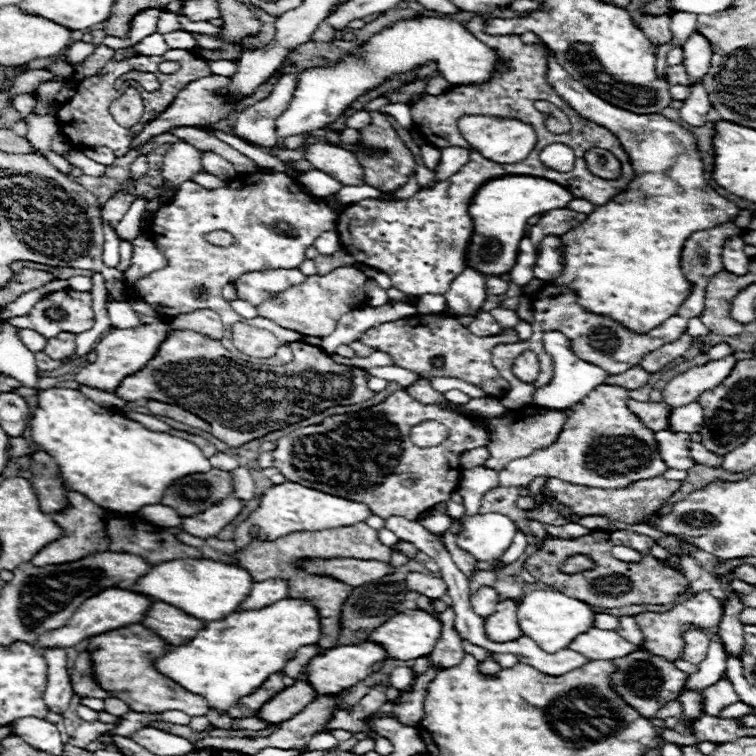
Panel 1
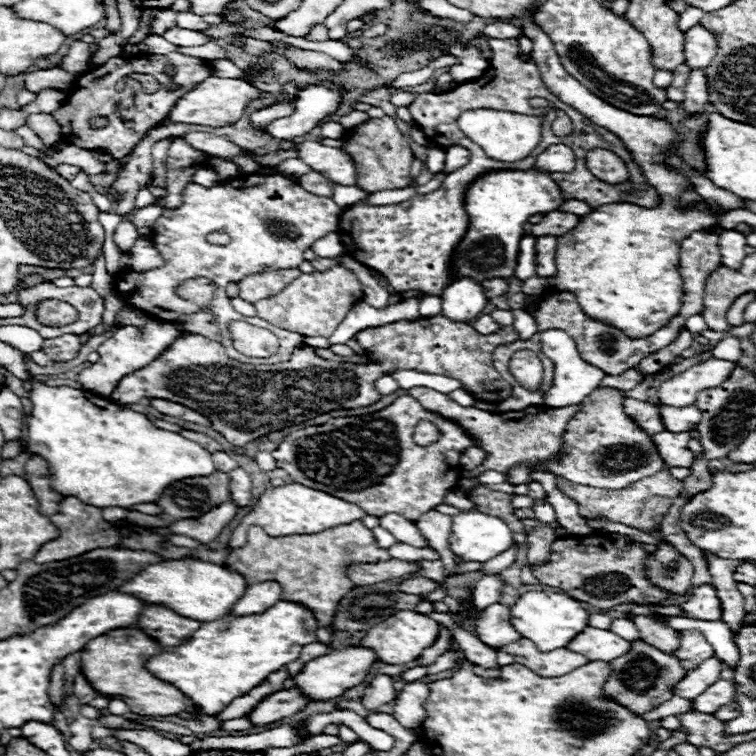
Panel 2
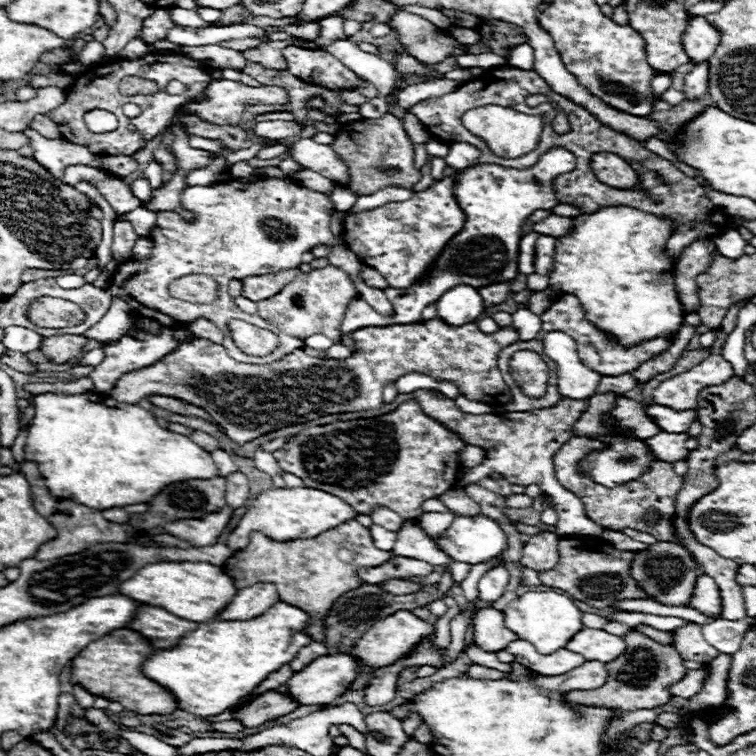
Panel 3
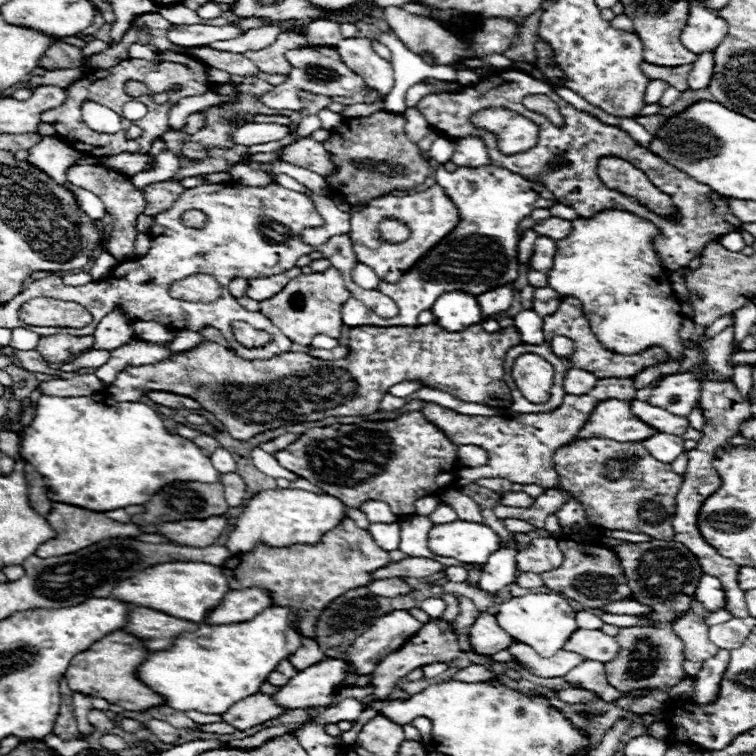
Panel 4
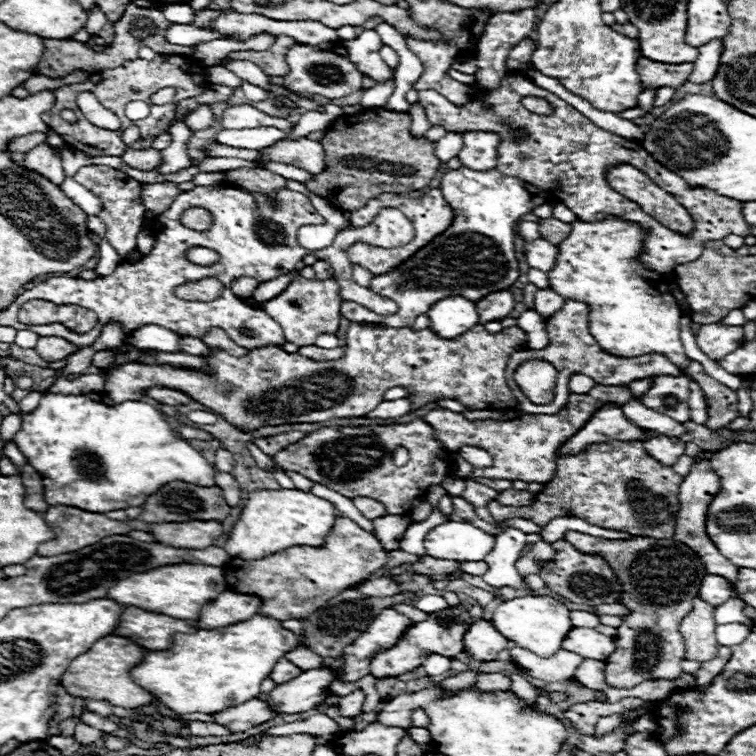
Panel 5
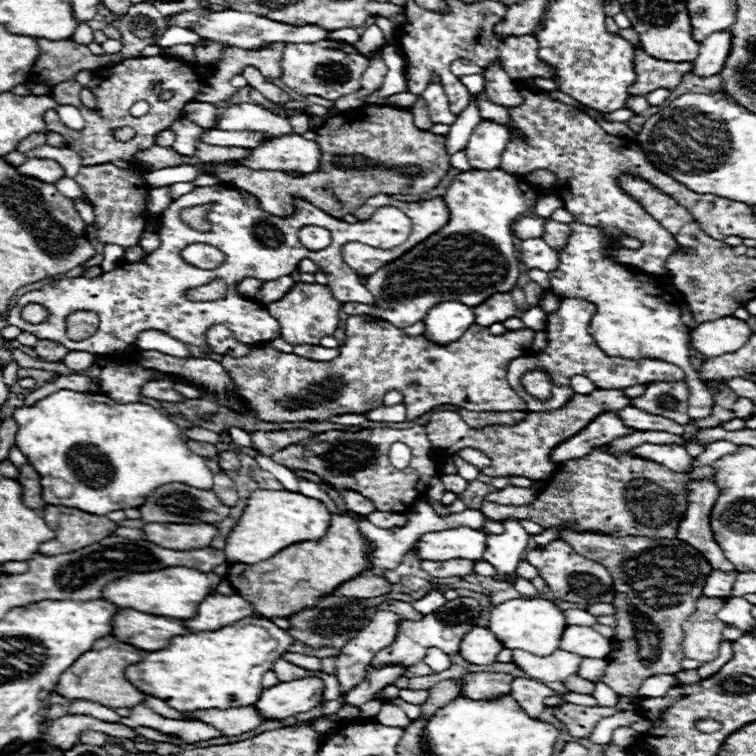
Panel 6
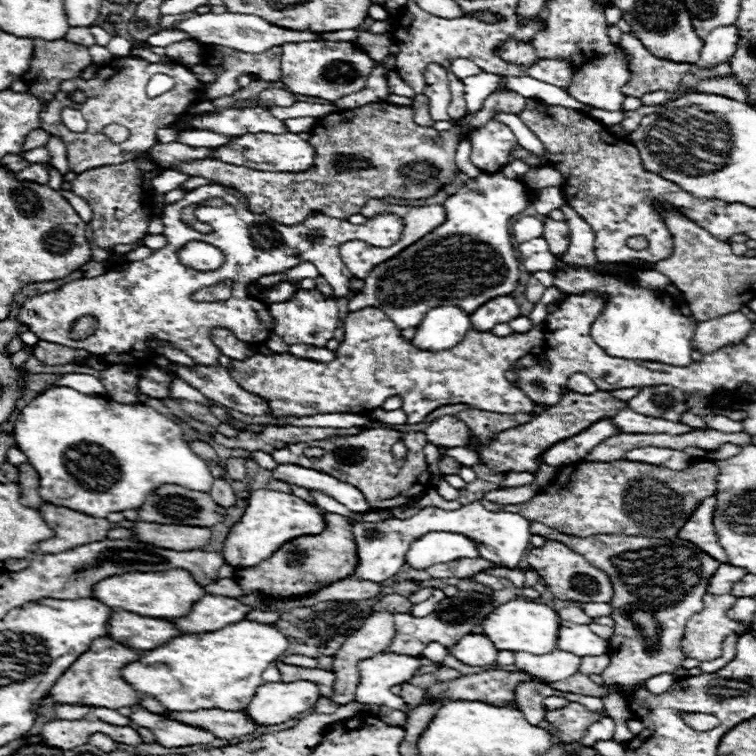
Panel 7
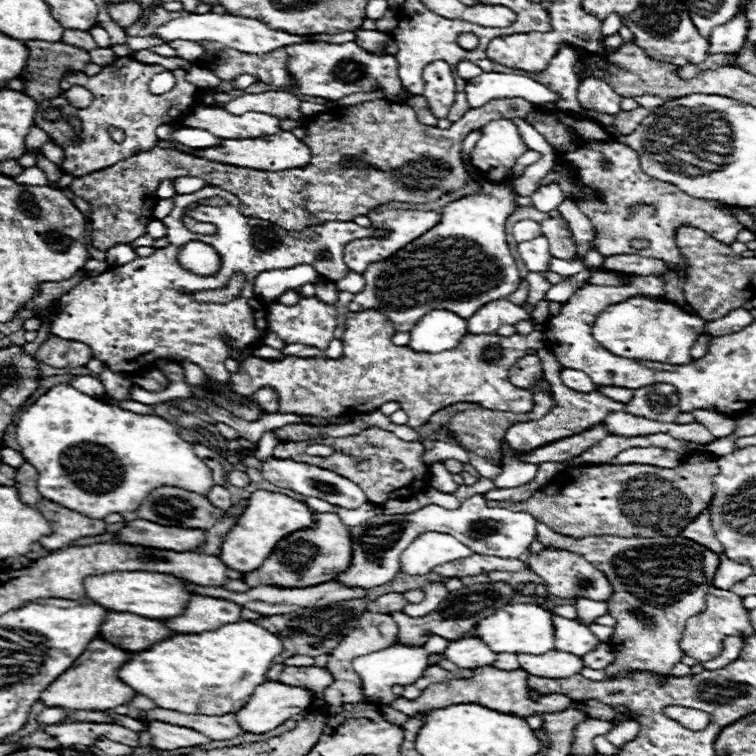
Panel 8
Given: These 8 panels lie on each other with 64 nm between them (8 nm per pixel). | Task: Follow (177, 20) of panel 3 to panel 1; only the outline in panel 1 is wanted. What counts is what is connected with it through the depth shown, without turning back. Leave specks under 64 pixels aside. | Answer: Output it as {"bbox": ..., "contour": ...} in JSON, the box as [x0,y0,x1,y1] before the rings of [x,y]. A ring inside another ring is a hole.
{"bbox":[180,18,220,36],"contour":[[[180,18],[180,24],[186,32],[194,32],[194,34],[206,34],[206,36],[216,36],[220,34],[220,28],[210,24],[210,22],[190,22],[188,18]]]}

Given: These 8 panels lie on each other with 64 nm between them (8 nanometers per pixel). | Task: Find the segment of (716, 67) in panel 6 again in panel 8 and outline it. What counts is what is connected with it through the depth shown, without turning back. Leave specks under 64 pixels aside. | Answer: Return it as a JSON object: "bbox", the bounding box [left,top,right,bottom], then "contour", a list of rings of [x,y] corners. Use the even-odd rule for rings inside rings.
{"bbox":[708,14,748,56],"contour":[[[736,14],[734,20],[730,20],[728,24],[722,24],[720,28],[716,26],[708,38],[708,56],[714,54],[728,54],[728,52],[738,52],[746,40],[746,32],[748,32],[748,24],[744,14]]]}

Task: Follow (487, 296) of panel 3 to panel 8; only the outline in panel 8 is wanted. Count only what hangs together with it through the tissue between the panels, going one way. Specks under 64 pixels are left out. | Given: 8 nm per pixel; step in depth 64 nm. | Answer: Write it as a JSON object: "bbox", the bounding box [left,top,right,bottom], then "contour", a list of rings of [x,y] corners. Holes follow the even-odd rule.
{"bbox":[468,298,530,334],"contour":[[[500,298],[482,306],[468,318],[468,332],[472,334],[494,334],[500,324],[516,324],[518,320],[530,318],[530,314],[512,304],[508,298]]]}

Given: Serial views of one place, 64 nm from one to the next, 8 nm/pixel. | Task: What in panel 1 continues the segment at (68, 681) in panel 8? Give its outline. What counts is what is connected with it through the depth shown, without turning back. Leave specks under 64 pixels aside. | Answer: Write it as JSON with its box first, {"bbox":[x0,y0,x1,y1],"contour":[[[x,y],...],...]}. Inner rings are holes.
{"bbox":[90,624,210,716],"contour":[[[130,624],[126,628],[116,628],[114,632],[104,632],[102,636],[92,636],[90,650],[94,678],[98,680],[98,684],[102,684],[102,688],[112,696],[124,700],[130,710],[150,714],[180,710],[188,716],[206,716],[210,712],[206,698],[186,692],[180,684],[174,684],[174,680],[162,676],[154,668],[154,660],[158,660],[158,656],[164,656],[170,650],[170,644],[166,644],[160,636],[144,628],[142,624]]]}

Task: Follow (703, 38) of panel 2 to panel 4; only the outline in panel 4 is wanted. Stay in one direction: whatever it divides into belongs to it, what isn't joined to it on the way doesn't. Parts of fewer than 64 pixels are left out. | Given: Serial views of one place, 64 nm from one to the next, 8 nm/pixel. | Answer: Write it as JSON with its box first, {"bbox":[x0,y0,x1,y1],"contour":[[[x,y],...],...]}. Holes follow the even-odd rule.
{"bbox":[682,8,726,54],"contour":[[[690,8],[688,24],[682,32],[682,44],[684,48],[690,48],[694,54],[712,52],[722,38],[726,36],[726,22],[716,16],[716,12],[710,12],[706,8]]]}

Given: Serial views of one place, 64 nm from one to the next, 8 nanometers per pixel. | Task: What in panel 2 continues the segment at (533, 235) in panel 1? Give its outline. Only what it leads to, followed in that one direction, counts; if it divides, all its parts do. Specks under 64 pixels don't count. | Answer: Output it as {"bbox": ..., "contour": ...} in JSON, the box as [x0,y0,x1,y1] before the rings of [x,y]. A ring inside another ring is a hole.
{"bbox":[530,210,581,238],"contour":[[[554,210],[554,212],[548,212],[538,224],[534,224],[530,234],[536,236],[536,238],[542,238],[542,236],[562,236],[562,234],[570,232],[580,219],[581,217],[576,214]]]}

